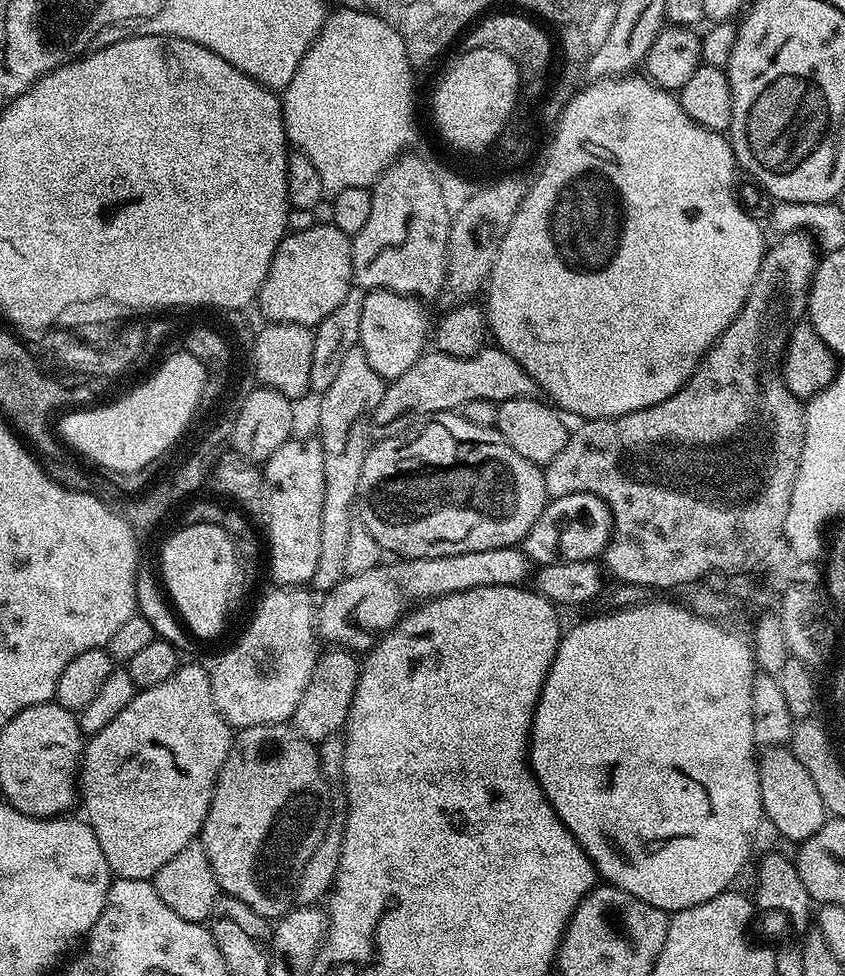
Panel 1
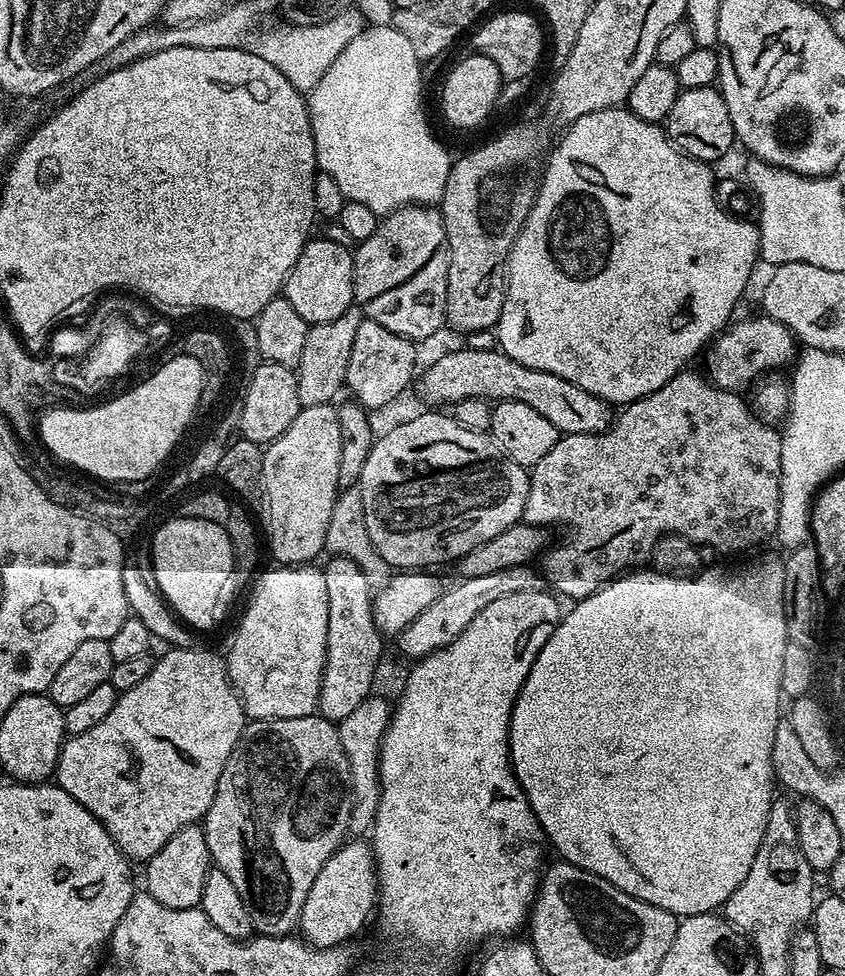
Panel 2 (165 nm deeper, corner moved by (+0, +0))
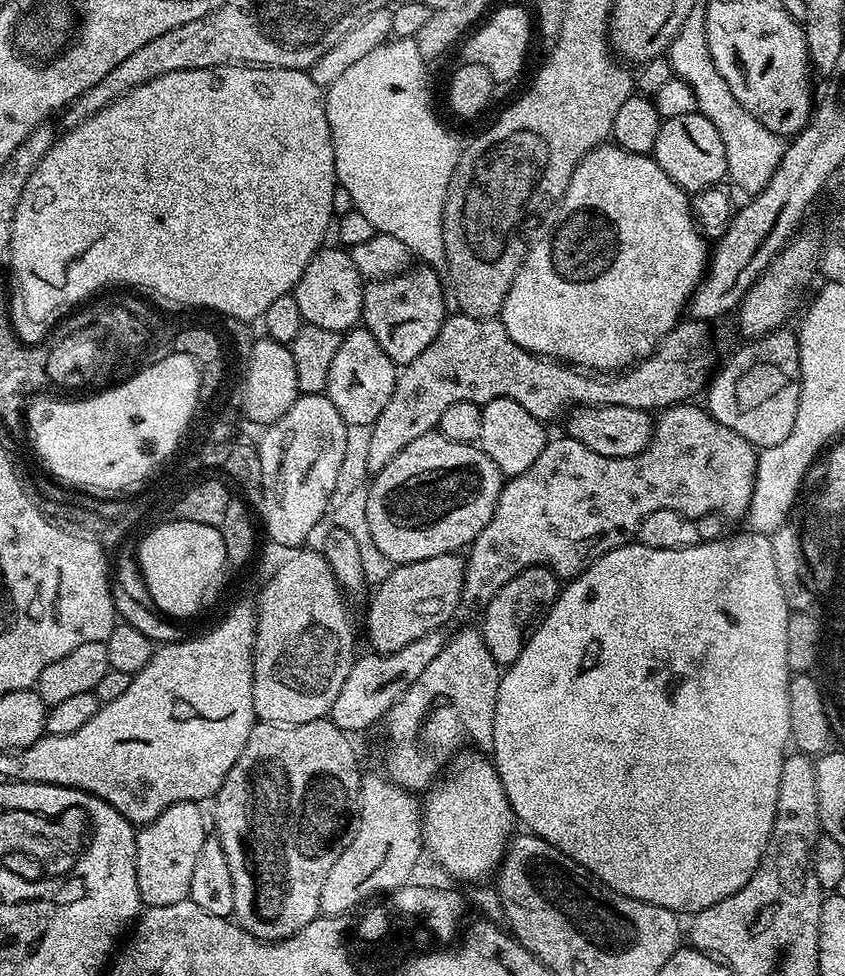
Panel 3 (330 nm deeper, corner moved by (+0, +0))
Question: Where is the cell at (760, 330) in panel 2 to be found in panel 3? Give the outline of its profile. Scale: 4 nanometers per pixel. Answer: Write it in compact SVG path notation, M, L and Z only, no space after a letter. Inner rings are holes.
M455 315L445 319L438 334L434 334L434 342L430 342L414 362L399 369L390 402L386 402L382 414L378 414L370 426L372 433L364 452L369 473L380 472L382 466L410 446L414 438L422 438L422 434L433 431L440 423L442 410L447 410L453 402L474 402L483 406L494 398L514 398L518 406L545 422L551 422L560 411L590 404L634 406L634 410L652 414L672 404L691 401L699 392L701 395L714 372L709 325L703 320L681 319L660 339L649 356L612 375L589 374L575 366L528 352L508 337L499 319Z

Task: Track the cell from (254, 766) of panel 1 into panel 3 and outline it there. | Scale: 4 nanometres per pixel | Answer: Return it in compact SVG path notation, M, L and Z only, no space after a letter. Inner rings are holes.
M330 718L302 722L301 724L266 724L257 722L250 730L250 738L246 738L246 746L242 746L242 754L238 754L238 762L230 766L230 774L222 782L214 797L216 804L216 828L214 835L220 839L222 850L226 850L226 862L230 862L230 878L234 878L234 920L251 936L259 940L271 942L285 940L298 930L302 930L311 920L321 915L320 899L322 885L326 882L326 874L330 874L330 866L338 862L338 854L350 846L356 833L360 817L360 778L361 769L356 769L356 752L352 749L349 733L343 732Z

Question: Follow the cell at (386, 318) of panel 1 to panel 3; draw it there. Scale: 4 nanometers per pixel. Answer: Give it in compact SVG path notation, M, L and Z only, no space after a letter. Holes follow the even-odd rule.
M357 326L343 333L340 337L338 354L330 365L330 378L328 379L326 394L330 398L330 402L334 402L334 410L338 410L338 414L342 414L345 424L349 426L355 426L355 424L371 426L378 418L378 414L382 414L386 402L390 402L390 394L394 394L397 375L397 364L389 358L386 350L382 350L382 346L378 346L374 334L370 334L367 328L363 326Z

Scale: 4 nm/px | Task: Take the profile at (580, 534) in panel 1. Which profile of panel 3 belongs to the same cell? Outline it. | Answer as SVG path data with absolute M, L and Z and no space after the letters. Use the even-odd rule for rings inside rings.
M451 552L438 554L438 558L422 558L422 562L395 565L390 578L375 585L373 592L376 593L368 604L364 628L372 643L371 651L402 650L402 646L414 642L414 638L422 638L422 634L441 631L443 624L455 614L456 607L461 607L465 563L463 555Z

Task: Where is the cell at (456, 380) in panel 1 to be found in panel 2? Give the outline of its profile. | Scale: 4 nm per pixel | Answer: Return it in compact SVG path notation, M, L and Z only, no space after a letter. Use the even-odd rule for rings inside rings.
M460 348L457 352L438 357L423 372L424 369L419 373L414 388L420 391L428 406L451 406L462 398L479 396L489 402L526 402L526 406L538 410L538 414L548 419L561 434L598 434L610 428L614 419L613 405L602 398L582 390L582 386L574 386L574 382L566 382L566 378L558 378L558 374L522 366L522 362L514 362L499 350L487 352L484 348Z

